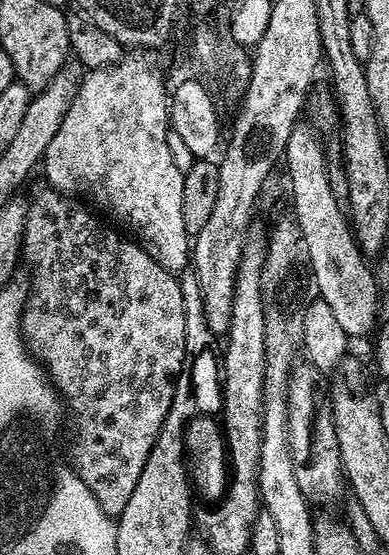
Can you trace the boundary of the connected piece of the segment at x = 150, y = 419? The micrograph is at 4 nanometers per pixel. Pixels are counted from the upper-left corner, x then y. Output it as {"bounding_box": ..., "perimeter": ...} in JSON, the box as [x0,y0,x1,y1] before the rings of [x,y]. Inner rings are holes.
{"bounding_box":[21,187,184,519],"perimeter":[[[45,187],[42,188],[42,193],[37,193],[28,202],[25,210],[25,223],[23,226],[23,232],[21,234],[21,253],[23,254],[23,261],[29,264],[29,273],[33,276],[33,282],[28,282],[27,296],[25,298],[25,309],[21,313],[21,334],[25,337],[25,346],[28,347],[29,352],[45,366],[46,373],[49,374],[49,380],[53,382],[53,386],[56,387],[58,394],[63,398],[64,404],[73,412],[73,421],[77,424],[77,442],[73,445],[73,461],[71,460],[72,468],[83,479],[83,483],[87,483],[87,487],[95,495],[95,499],[99,503],[99,507],[103,507],[103,511],[109,517],[114,519],[120,517],[123,507],[127,507],[127,499],[131,499],[131,491],[135,491],[135,483],[139,483],[139,475],[143,472],[144,464],[147,463],[148,456],[151,455],[152,445],[156,441],[156,437],[159,435],[160,428],[163,427],[164,417],[168,413],[168,408],[171,407],[173,388],[176,385],[177,376],[181,371],[181,364],[184,361],[184,307],[183,307],[183,295],[180,294],[180,283],[178,278],[174,274],[169,273],[164,267],[161,266],[158,261],[151,259],[151,255],[146,249],[142,249],[140,244],[136,240],[130,239],[128,236],[122,235],[116,228],[108,229],[104,225],[106,222],[102,220],[100,216],[92,217],[83,206],[80,205],[80,200],[67,197],[64,193],[57,193],[55,190]]]}

